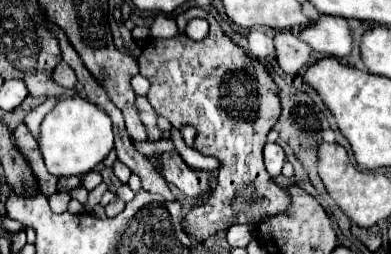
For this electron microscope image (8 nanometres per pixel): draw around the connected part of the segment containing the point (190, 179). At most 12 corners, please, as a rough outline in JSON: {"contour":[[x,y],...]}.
{"contour":[[176,151],[154,153],[164,179],[198,199],[210,171],[190,169]]}

